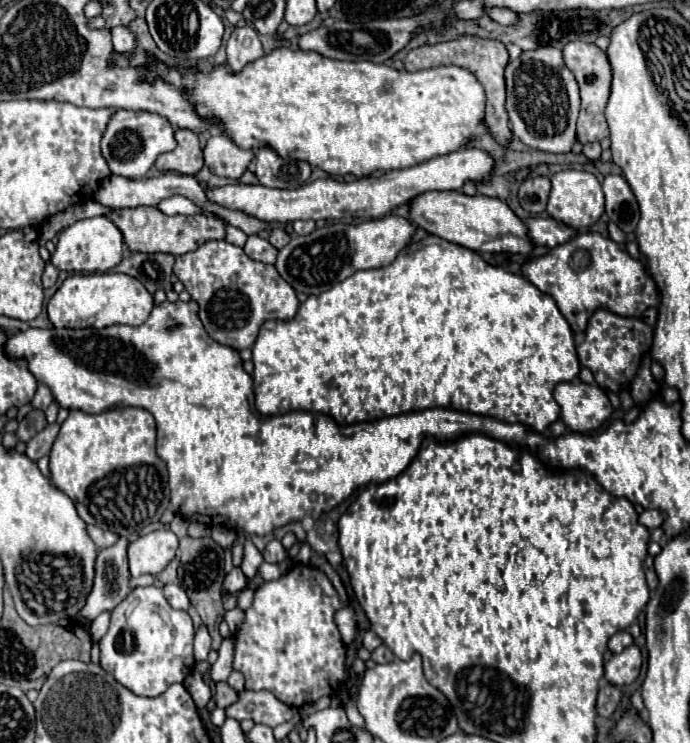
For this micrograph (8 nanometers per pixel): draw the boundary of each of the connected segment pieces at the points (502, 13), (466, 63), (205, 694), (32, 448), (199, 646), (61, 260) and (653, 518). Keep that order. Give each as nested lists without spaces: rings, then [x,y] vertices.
[[[497,9],[497,13],[489,13],[489,17],[501,25],[515,25],[517,23],[517,15],[509,9]]]
[[[463,35],[461,39],[455,41],[447,41],[447,43],[437,43],[437,45],[423,45],[417,47],[413,51],[409,51],[409,55],[405,57],[405,69],[407,71],[419,71],[419,69],[429,69],[429,67],[441,67],[441,65],[457,65],[463,67],[467,71],[471,71],[477,81],[483,85],[485,89],[485,117],[483,123],[487,125],[489,133],[493,135],[493,139],[507,147],[513,133],[509,127],[509,119],[505,113],[505,79],[503,79],[503,71],[505,65],[509,61],[509,53],[505,49],[505,45],[501,41],[491,41],[491,39],[479,39],[473,35]]]
[[[191,671],[191,673],[185,677],[183,685],[185,685],[185,689],[189,691],[189,695],[193,697],[193,701],[195,701],[197,707],[205,707],[205,705],[207,705],[209,697],[211,697],[211,689],[203,683],[199,671]]]
[[[57,423],[47,425],[43,431],[39,431],[35,437],[31,437],[31,439],[27,441],[25,455],[27,455],[31,461],[39,461],[43,455],[49,455],[57,433],[59,433],[59,425],[57,425]]]
[[[203,625],[195,633],[195,661],[205,661],[209,651],[211,651],[211,637],[209,637],[205,625]]]
[[[93,217],[93,219],[77,221],[75,225],[61,231],[55,253],[51,255],[51,263],[59,271],[69,271],[69,273],[79,273],[79,271],[103,273],[119,265],[121,257],[123,257],[121,231],[107,217]]]
[[[643,511],[643,513],[639,515],[639,521],[641,521],[641,525],[645,525],[647,529],[657,529],[657,527],[661,527],[661,523],[663,523],[663,515],[661,515],[659,511]]]

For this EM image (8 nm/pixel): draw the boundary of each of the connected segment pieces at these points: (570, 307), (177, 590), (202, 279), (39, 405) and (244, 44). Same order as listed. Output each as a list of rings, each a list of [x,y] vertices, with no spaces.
[[[591,231],[577,233],[567,243],[549,249],[549,253],[525,261],[521,275],[557,301],[573,333],[585,333],[595,307],[603,307],[621,317],[641,317],[645,309],[659,305],[657,287],[645,271],[645,265],[631,259],[623,243]]]
[[[169,583],[169,585],[163,587],[163,591],[165,591],[165,597],[167,597],[167,601],[171,603],[173,609],[187,611],[187,607],[189,607],[189,597],[185,595],[185,591],[183,591],[179,585]]]
[[[207,241],[197,251],[179,255],[173,273],[185,285],[185,291],[191,295],[191,299],[199,305],[199,319],[209,337],[237,351],[247,349],[255,343],[257,331],[267,319],[293,319],[299,307],[293,287],[277,273],[275,265],[249,259],[241,247],[235,247],[227,241]]]
[[[39,383],[39,385],[37,385],[37,393],[35,393],[31,405],[33,405],[35,409],[43,409],[43,411],[45,411],[45,409],[51,405],[51,401],[53,401],[53,395],[51,395],[49,387],[43,385],[43,383]]]
[[[251,25],[235,27],[235,31],[227,41],[227,65],[235,73],[241,71],[243,65],[247,65],[249,61],[255,61],[257,57],[261,57],[263,53],[265,51],[261,47],[259,33]]]

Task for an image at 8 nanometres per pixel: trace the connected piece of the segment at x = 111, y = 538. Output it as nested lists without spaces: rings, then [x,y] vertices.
[[[87,525],[87,533],[89,533],[89,537],[93,539],[93,543],[97,547],[109,547],[109,545],[113,545],[117,541],[117,535],[115,533],[103,531],[103,529],[95,527],[95,525]]]

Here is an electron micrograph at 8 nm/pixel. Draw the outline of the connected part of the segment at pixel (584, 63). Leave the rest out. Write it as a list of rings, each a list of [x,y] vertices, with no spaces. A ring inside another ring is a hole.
[[[573,41],[563,47],[563,61],[569,71],[575,75],[579,91],[581,91],[581,113],[577,119],[577,141],[579,143],[593,143],[609,137],[609,127],[605,121],[605,105],[611,93],[611,65],[607,53],[601,51],[595,43]]]

